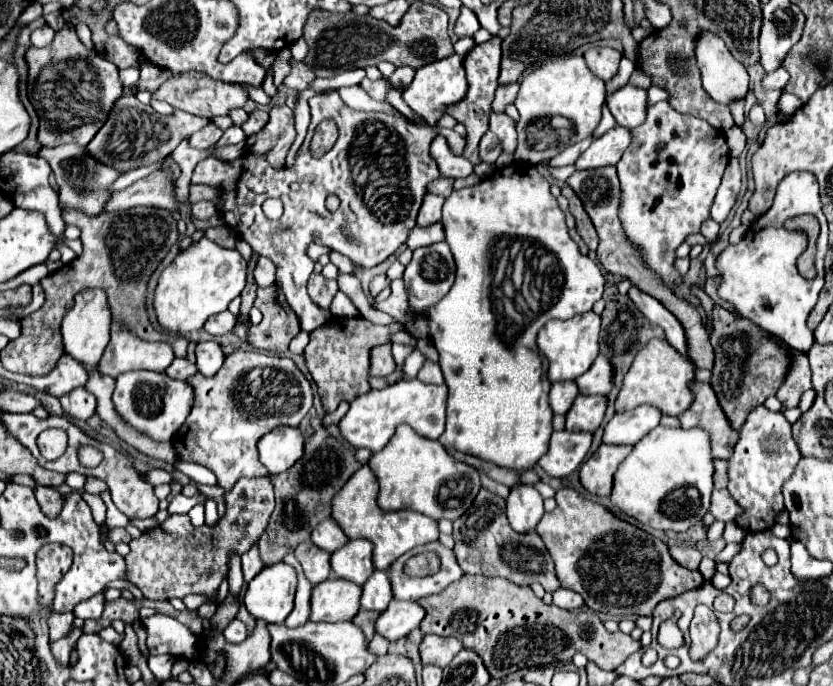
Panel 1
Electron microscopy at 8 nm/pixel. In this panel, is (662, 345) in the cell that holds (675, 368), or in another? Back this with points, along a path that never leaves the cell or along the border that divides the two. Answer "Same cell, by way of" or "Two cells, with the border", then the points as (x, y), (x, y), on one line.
Same cell, by way of (661, 360)

